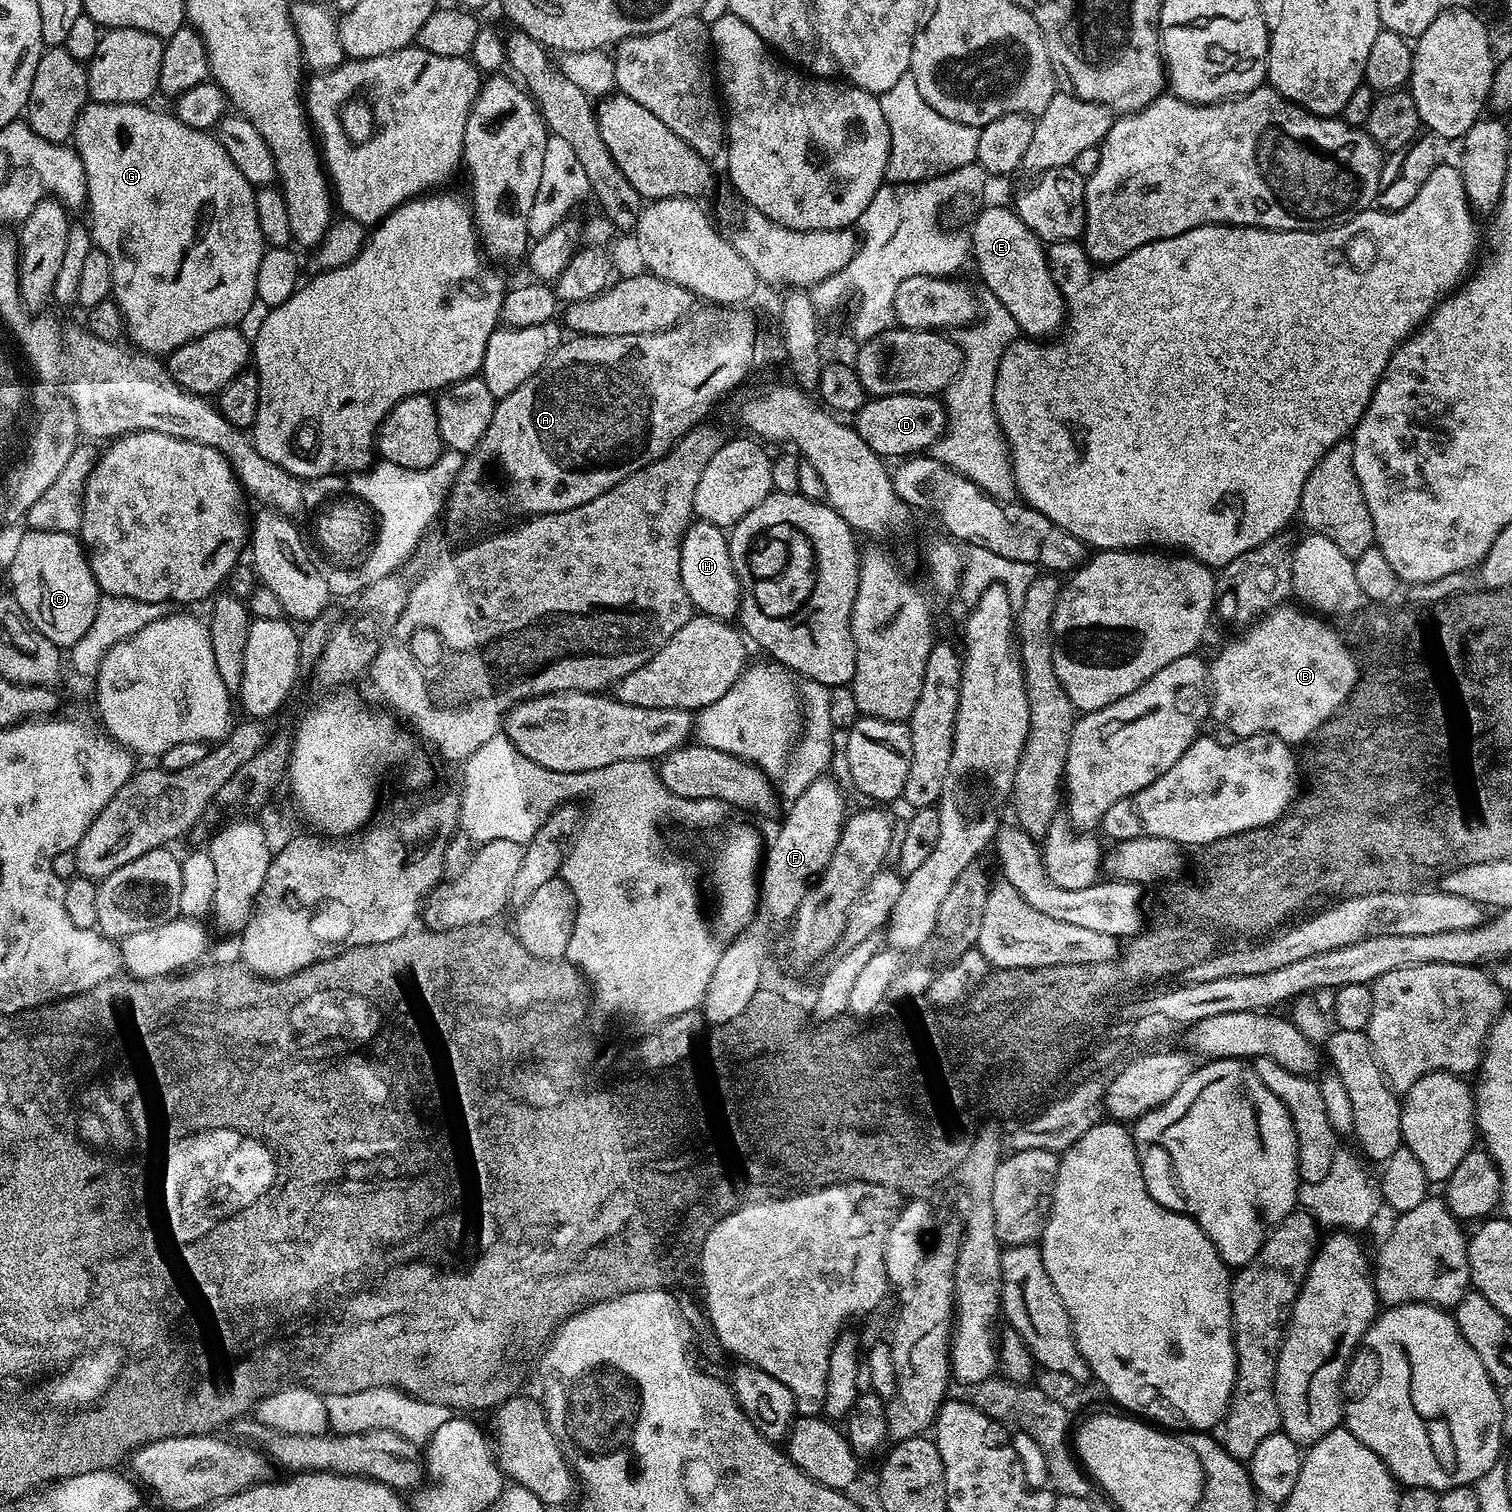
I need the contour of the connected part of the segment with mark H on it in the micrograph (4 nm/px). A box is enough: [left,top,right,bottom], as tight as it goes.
[680,519,740,622]

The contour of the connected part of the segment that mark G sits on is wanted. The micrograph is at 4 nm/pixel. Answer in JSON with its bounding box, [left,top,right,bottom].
[71,102,266,358]

